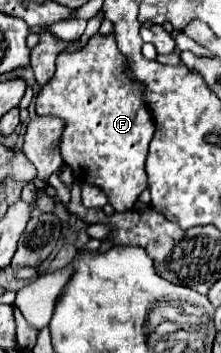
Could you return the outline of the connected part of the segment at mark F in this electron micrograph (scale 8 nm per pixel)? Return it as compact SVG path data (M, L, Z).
M94 35L82 51L60 53L56 59L54 81L50 81L50 85L46 85L46 89L36 95L36 113L56 115L66 121L60 143L64 163L72 167L74 177L80 183L100 187L116 211L126 211L134 209L140 193L146 189L144 161L154 135L154 121L146 109L146 103L142 101L142 89L134 87L130 77L126 77L126 61L122 61L122 53L118 53L116 47L118 45L114 45L114 35Z

